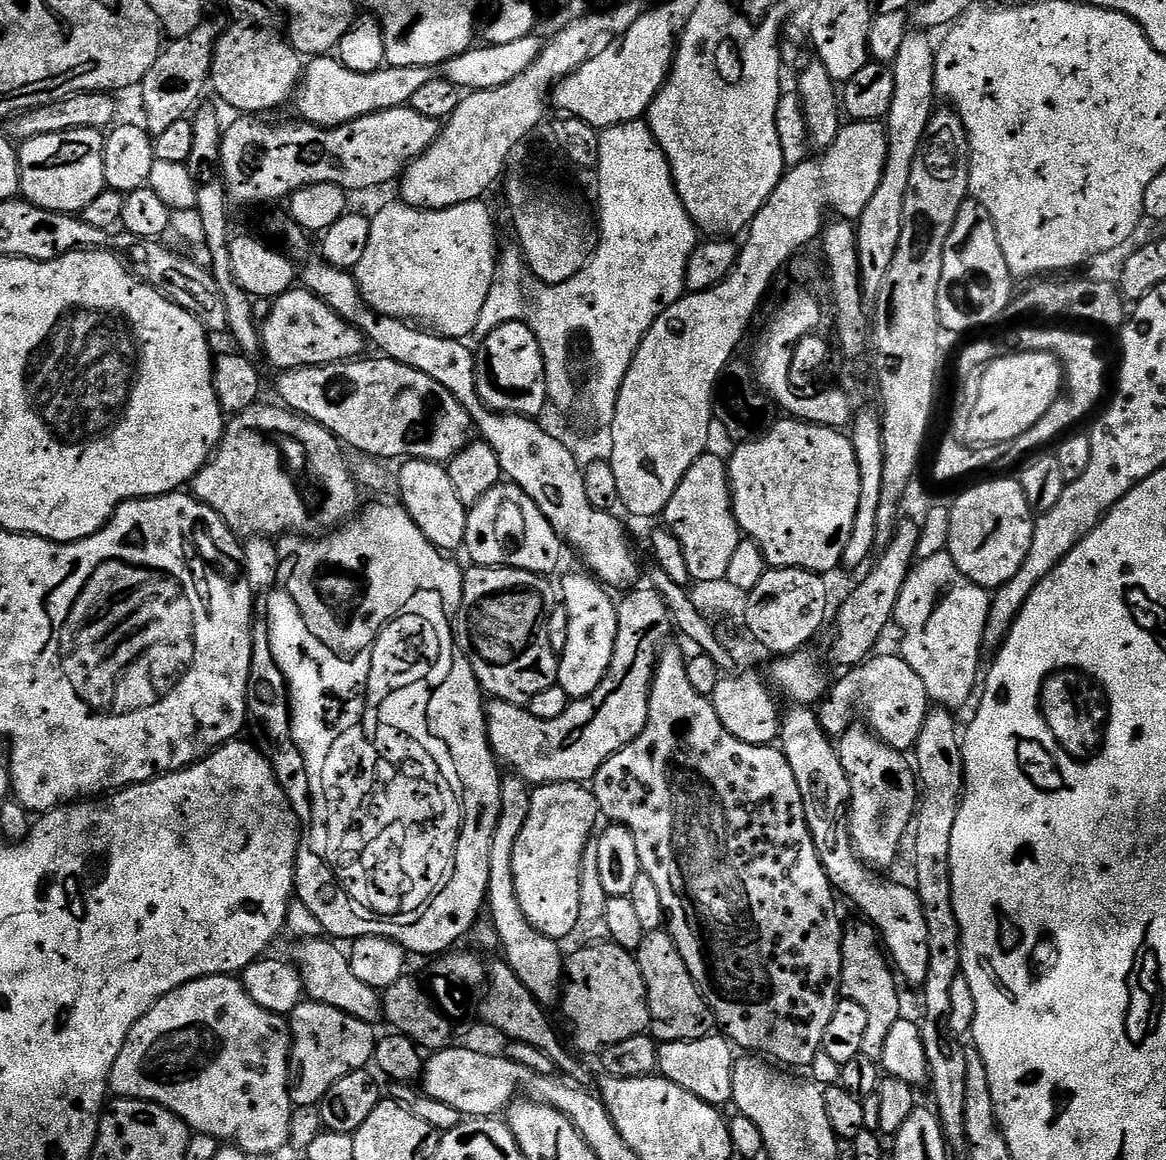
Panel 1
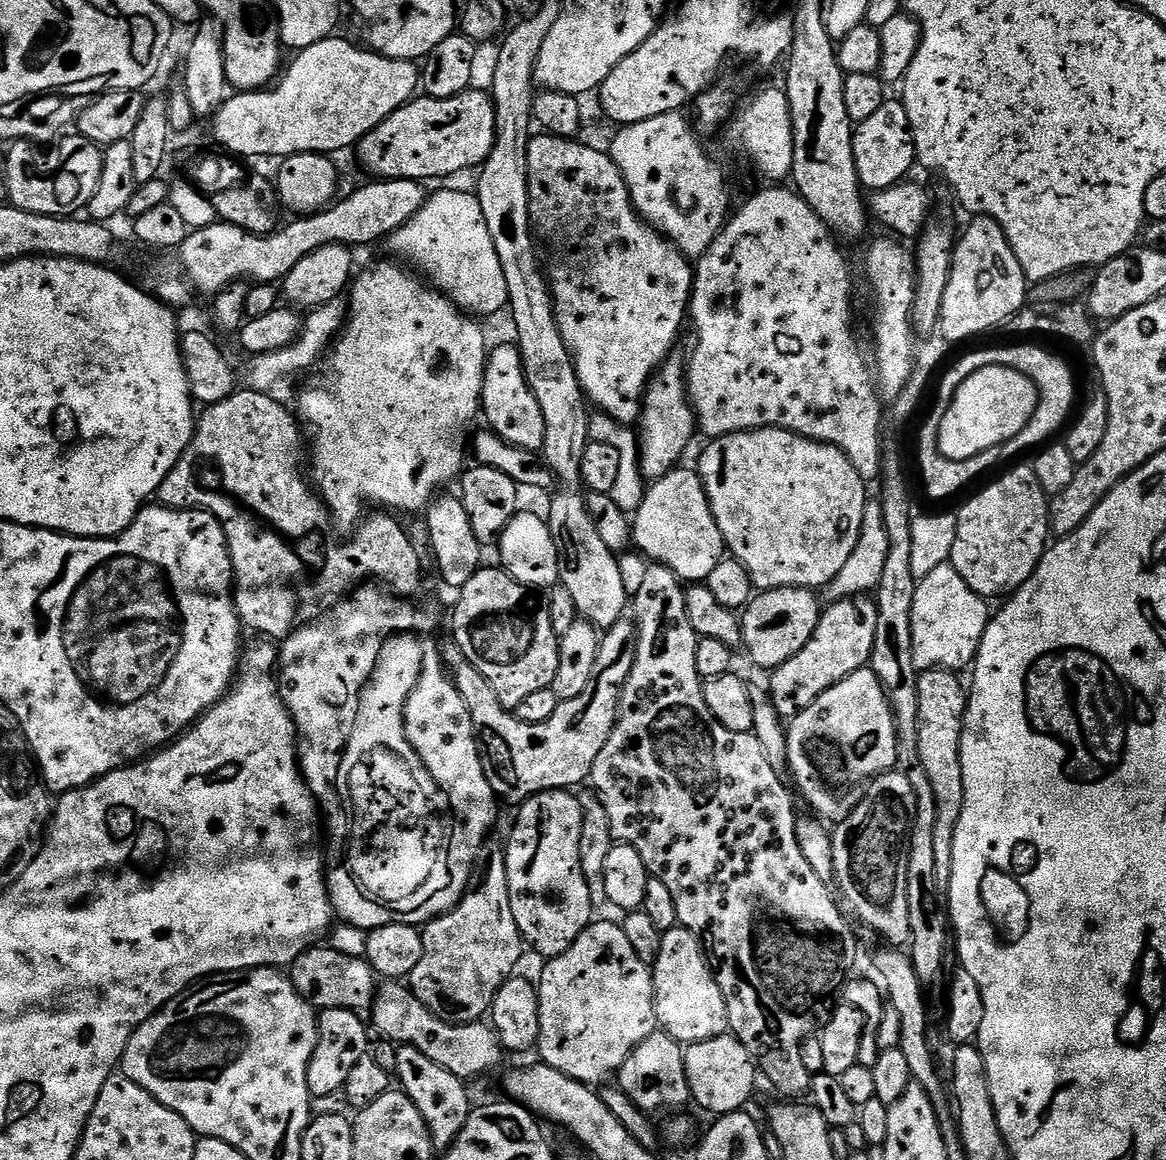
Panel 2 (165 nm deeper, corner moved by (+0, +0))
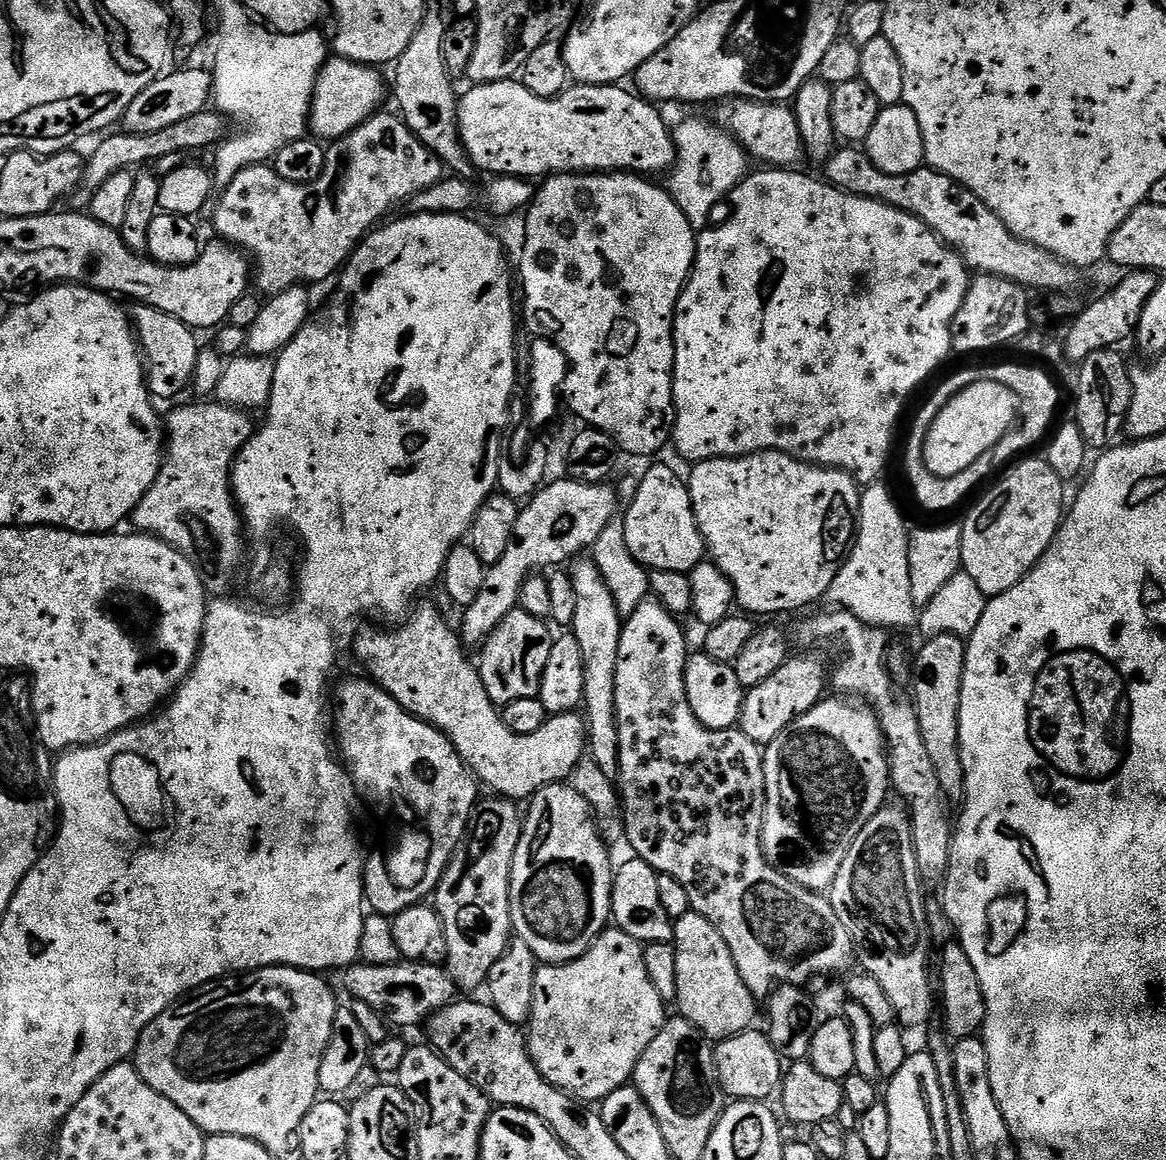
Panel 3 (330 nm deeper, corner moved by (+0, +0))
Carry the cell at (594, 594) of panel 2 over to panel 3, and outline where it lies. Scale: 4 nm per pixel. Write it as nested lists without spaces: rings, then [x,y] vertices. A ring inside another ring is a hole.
[[[577,559],[571,565],[570,575],[574,582],[574,595],[578,598],[578,611],[574,613],[570,632],[578,638],[578,646],[582,646],[584,667],[582,715],[586,721],[586,748],[591,760],[598,764],[602,773],[606,774],[606,778],[615,781],[620,775],[620,743],[616,721],[616,671],[622,617],[614,602],[614,594],[610,594],[593,560]]]

